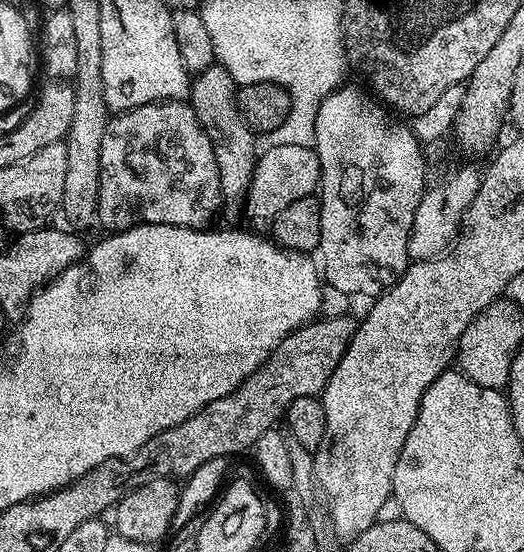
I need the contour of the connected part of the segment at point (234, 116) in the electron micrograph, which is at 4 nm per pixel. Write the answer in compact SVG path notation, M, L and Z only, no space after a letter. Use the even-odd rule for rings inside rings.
M214 63L207 71L192 78L187 104L195 111L197 122L203 127L207 139L211 139L211 151L215 151L215 167L219 167L219 187L224 216L237 223L243 217L243 202L251 187L259 156L259 141L237 106L239 86L222 65Z

